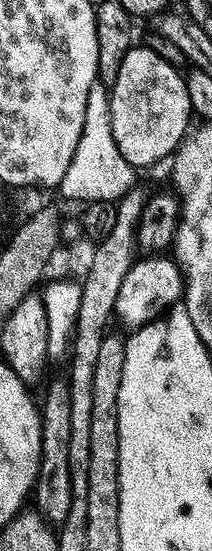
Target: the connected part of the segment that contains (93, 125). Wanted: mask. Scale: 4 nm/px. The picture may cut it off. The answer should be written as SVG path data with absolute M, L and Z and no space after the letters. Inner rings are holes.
M97 82L90 86L90 94L86 94L86 120L82 122L82 138L78 138L78 150L74 150L74 158L70 158L70 166L66 166L66 178L62 178L58 186L58 192L68 200L115 202L137 183L137 169L122 156L111 133L109 91Z

